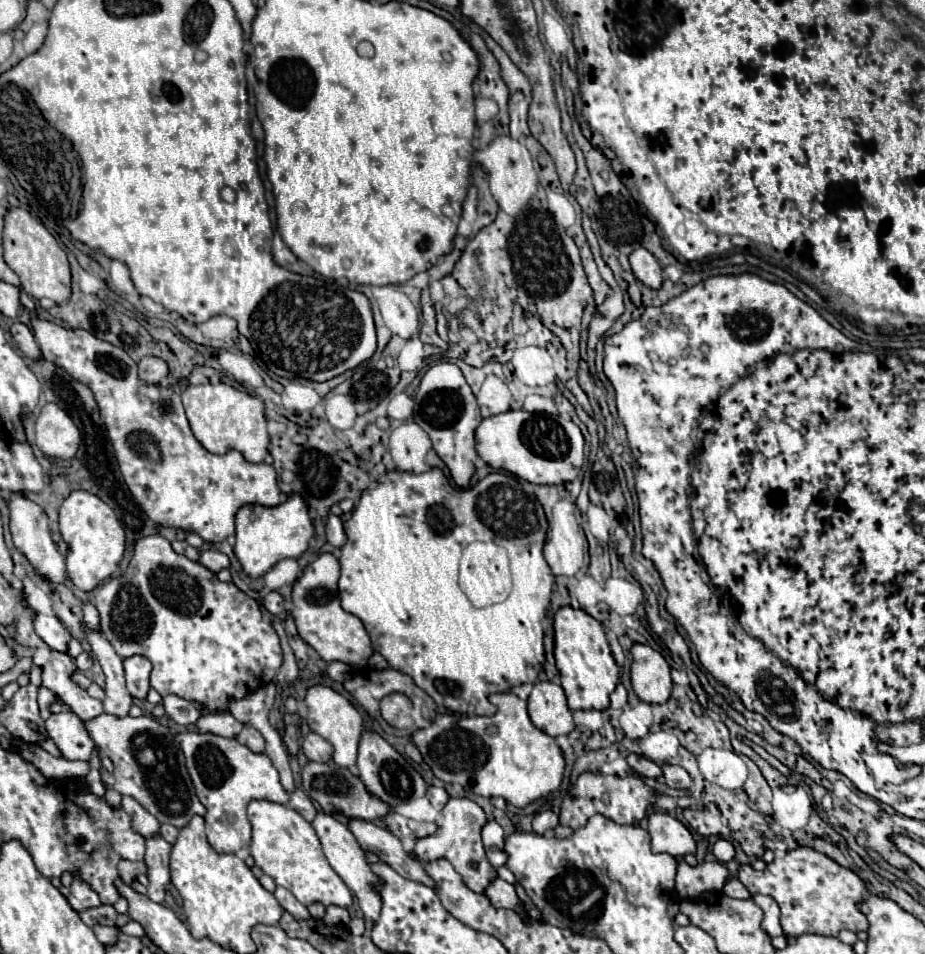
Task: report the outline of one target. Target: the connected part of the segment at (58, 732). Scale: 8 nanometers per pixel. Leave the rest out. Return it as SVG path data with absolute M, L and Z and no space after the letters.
M73 712L51 714L45 722L47 736L53 738L65 760L91 758L95 742L87 736L81 720Z

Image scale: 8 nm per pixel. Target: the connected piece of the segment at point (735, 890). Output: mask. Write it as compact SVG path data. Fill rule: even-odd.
M729 880L725 886L723 886L723 892L731 898L751 898L749 890L739 882L739 880Z

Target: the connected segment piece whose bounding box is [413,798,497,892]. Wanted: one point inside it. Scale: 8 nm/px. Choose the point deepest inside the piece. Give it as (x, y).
(458, 838)

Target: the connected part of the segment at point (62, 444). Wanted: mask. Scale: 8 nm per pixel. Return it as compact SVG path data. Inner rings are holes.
M49 402L41 408L37 416L37 446L47 454L47 456L57 456L57 458L73 458L79 444L81 444L81 434L71 416L57 406L55 402Z

